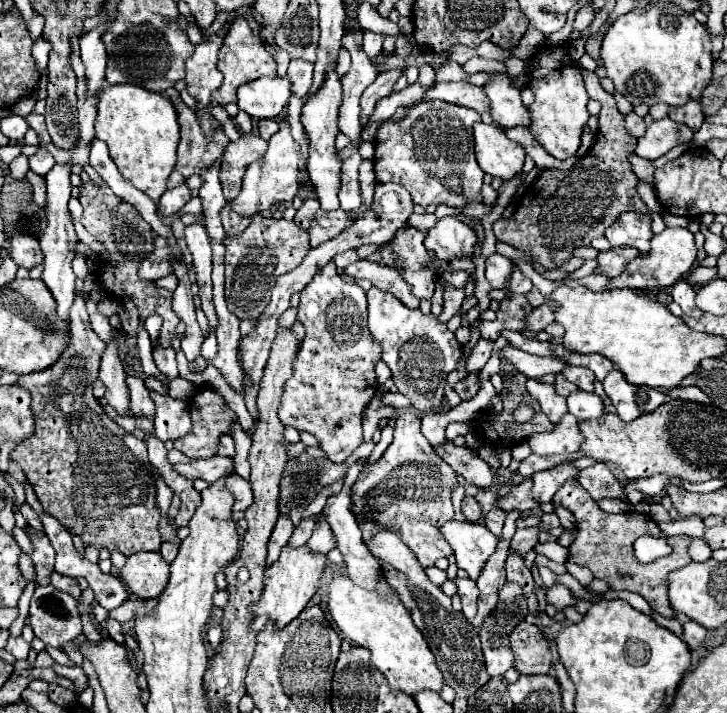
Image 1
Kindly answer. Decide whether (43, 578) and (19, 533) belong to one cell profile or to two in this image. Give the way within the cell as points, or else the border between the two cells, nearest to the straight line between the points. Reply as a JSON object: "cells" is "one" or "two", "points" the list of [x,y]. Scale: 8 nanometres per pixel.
{"cells":"two","points":[[25,529],[32,541],[32,544],[34,545],[34,552],[30,556]]}

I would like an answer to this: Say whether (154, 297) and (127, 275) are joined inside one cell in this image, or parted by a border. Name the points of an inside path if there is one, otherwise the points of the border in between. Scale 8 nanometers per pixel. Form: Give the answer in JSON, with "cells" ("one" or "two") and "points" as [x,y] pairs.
{"cells":"one","points":[[139,285]]}

